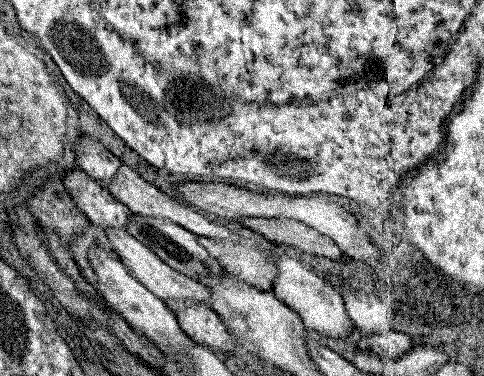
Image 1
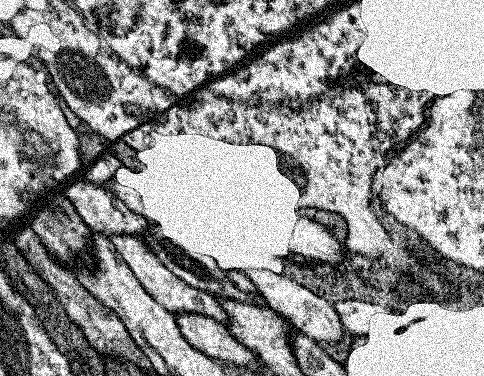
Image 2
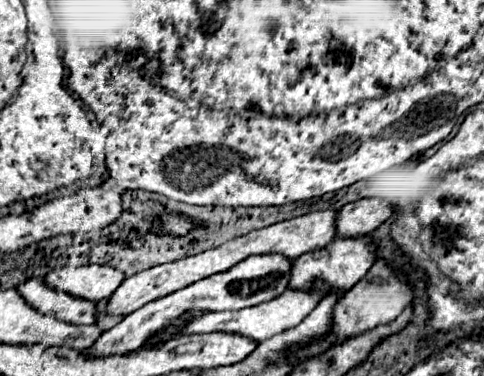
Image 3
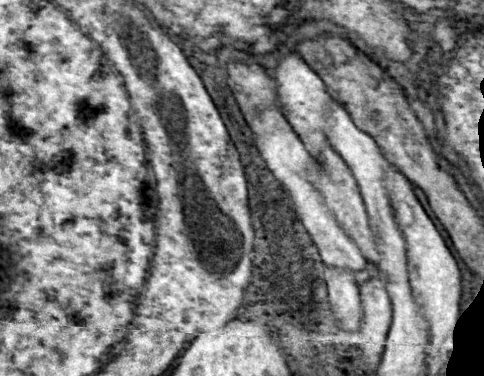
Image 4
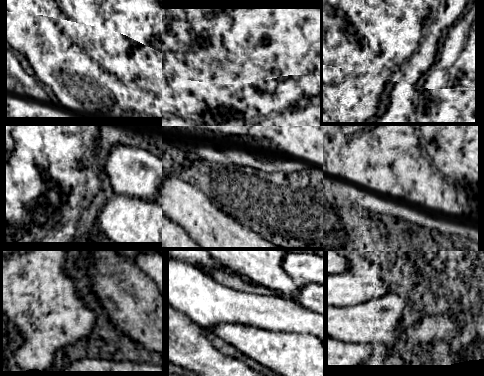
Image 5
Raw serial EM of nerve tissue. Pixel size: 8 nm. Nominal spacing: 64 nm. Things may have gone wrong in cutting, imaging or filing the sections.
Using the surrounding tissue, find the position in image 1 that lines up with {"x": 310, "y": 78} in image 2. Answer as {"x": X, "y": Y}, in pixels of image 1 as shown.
{"x": 320, "y": 79}

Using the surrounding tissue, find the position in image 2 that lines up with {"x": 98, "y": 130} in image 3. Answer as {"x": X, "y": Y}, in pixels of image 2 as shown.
{"x": 379, "y": 162}

